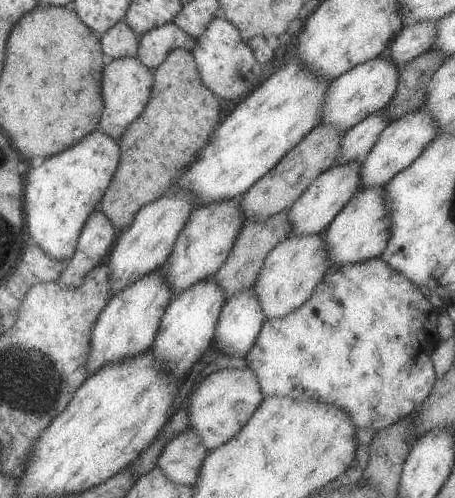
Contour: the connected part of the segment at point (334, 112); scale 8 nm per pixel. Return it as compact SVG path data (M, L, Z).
M376 57L332 80L322 109L323 122L337 126L345 132L370 116L373 112L390 104L398 90L399 67L390 57Z

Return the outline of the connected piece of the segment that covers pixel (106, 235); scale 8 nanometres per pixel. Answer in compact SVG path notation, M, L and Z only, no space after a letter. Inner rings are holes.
M97 209L92 211L80 233L74 256L68 261L67 267L63 270L62 276L58 280L59 285L61 287L81 287L87 274L96 265L103 264L107 260L111 250L115 246L114 242L116 242L116 230L114 230L111 220L102 210Z

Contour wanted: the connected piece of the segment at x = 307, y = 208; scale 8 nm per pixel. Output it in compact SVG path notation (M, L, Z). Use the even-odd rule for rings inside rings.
M362 159L336 164L318 175L304 194L292 204L289 219L293 228L292 234L313 235L324 233L336 215L346 206L347 202L361 189Z

